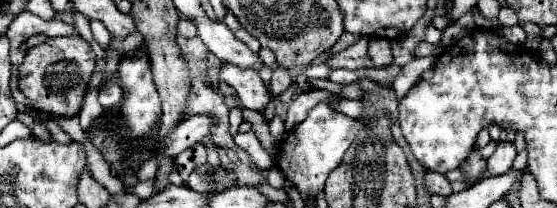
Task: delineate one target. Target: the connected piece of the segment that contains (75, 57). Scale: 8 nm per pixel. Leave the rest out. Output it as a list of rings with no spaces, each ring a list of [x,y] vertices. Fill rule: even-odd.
[[[76,34],[48,38],[48,42],[30,48],[24,62],[20,64],[20,90],[38,110],[58,116],[74,116],[82,108],[82,100],[94,74],[94,68],[96,58],[92,54],[90,44],[82,36]]]

